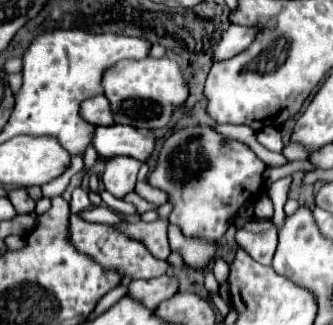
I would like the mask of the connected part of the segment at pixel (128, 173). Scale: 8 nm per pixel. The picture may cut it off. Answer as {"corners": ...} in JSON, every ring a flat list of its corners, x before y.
{"corners":[[111,157,105,165,103,173,103,183,109,193,113,193,117,199,123,199,129,191,135,189,135,179,139,173,139,167,143,163,135,161,133,157]]}

